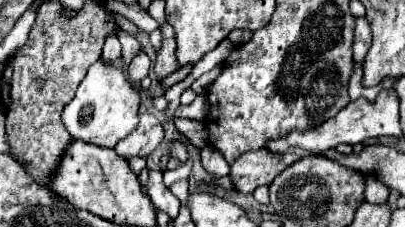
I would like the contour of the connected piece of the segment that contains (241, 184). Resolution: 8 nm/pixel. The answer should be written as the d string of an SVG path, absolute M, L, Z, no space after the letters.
M264 149L248 151L230 165L232 187L240 193L252 193L260 185L270 185L276 175L298 159L300 157L292 157L292 153L288 153L284 161L276 161L276 157L264 153Z

